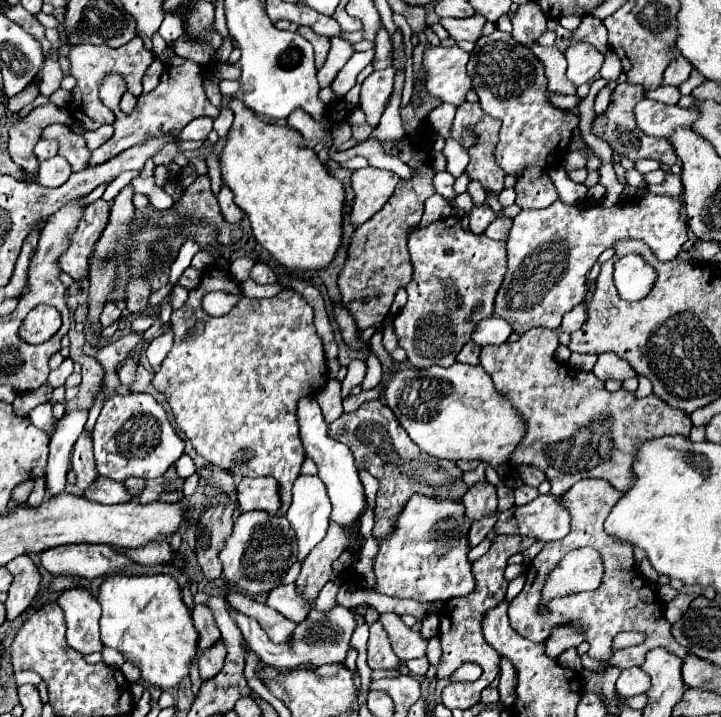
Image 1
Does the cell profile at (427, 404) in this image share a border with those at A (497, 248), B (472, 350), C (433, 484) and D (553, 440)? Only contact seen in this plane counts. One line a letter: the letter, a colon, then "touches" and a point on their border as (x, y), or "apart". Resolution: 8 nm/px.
A: touches (433, 365)
B: touches (467, 363)
C: touches (410, 437)
D: touches (512, 405)

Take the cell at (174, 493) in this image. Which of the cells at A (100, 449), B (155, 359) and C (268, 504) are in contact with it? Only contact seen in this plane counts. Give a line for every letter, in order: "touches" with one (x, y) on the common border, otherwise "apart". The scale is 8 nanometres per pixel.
A: touches (160, 475)
B: apart
C: apart

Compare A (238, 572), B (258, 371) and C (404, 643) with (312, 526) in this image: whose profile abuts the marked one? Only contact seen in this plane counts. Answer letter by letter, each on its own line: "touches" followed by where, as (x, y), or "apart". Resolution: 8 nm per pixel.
A: touches (293, 534)
B: touches (291, 494)
C: apart

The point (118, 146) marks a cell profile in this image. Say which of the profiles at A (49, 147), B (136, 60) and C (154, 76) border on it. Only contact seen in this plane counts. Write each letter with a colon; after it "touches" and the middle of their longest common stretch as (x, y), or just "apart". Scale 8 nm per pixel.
A: apart
B: touches (115, 117)
C: touches (158, 81)

